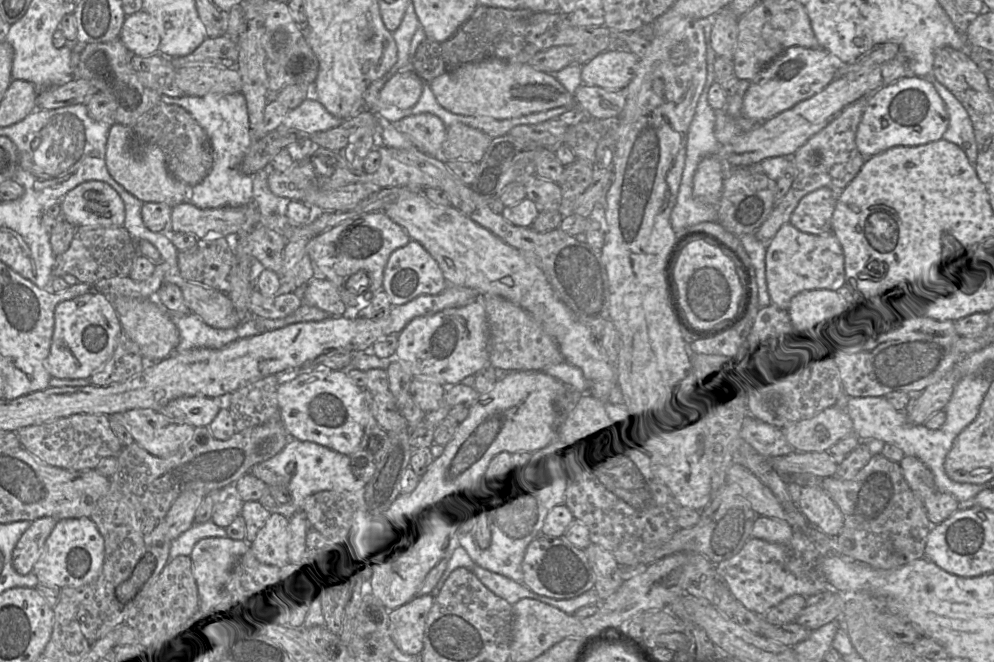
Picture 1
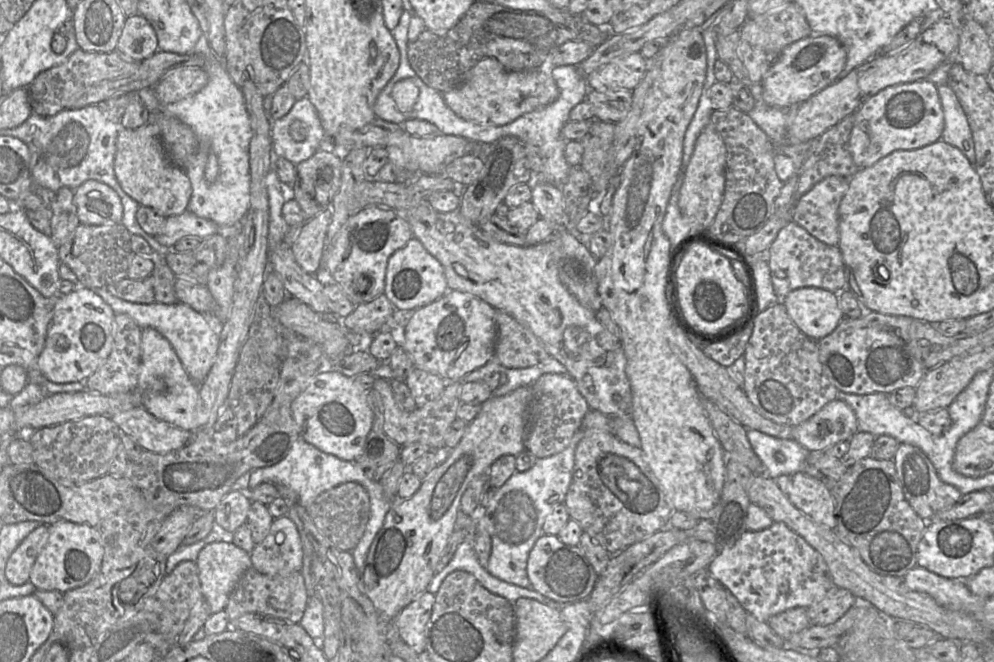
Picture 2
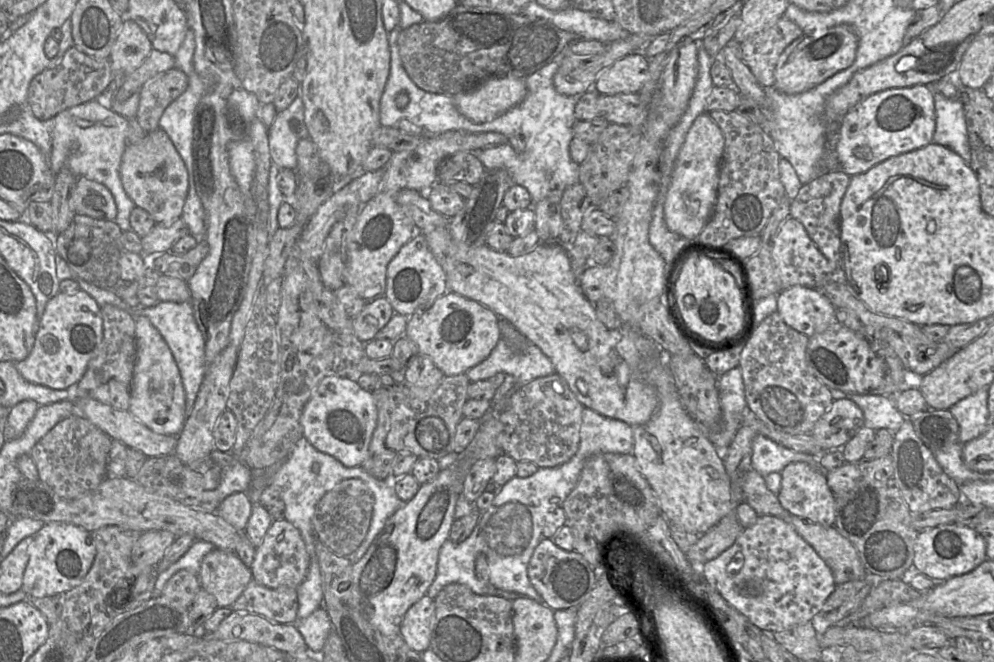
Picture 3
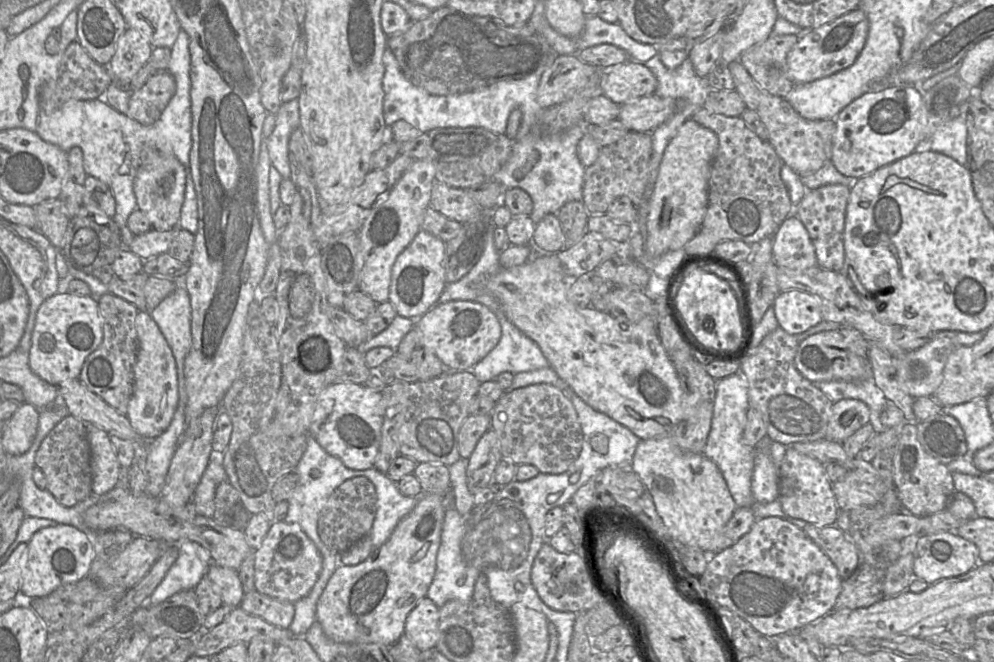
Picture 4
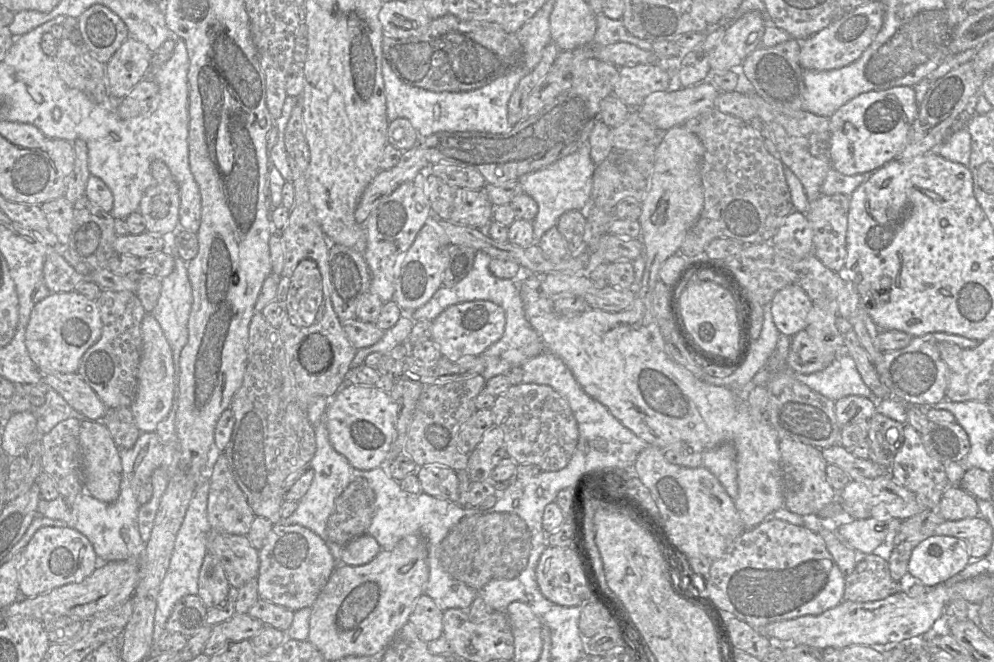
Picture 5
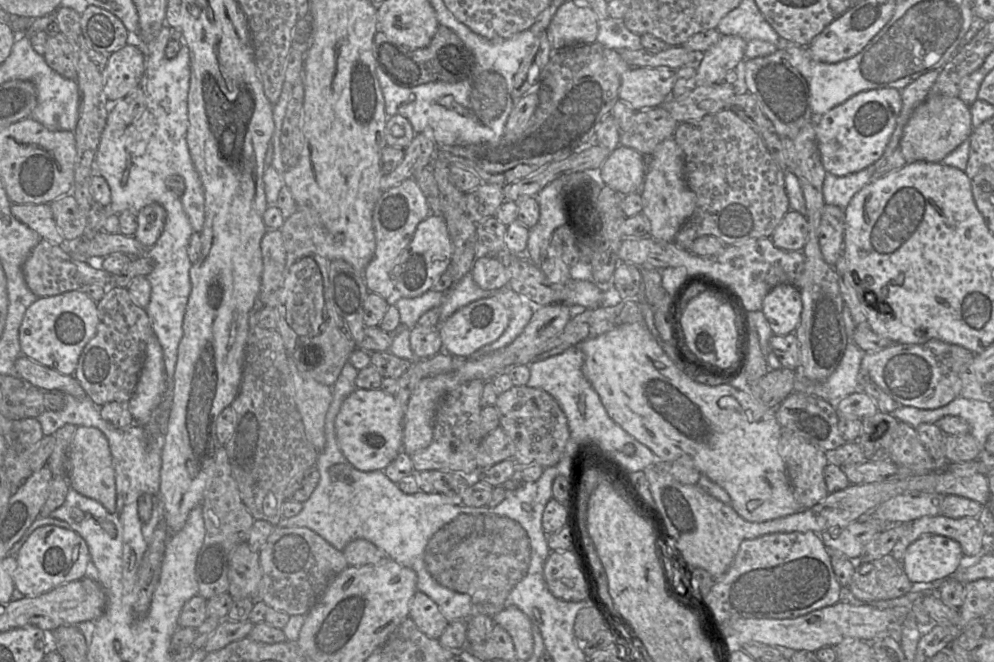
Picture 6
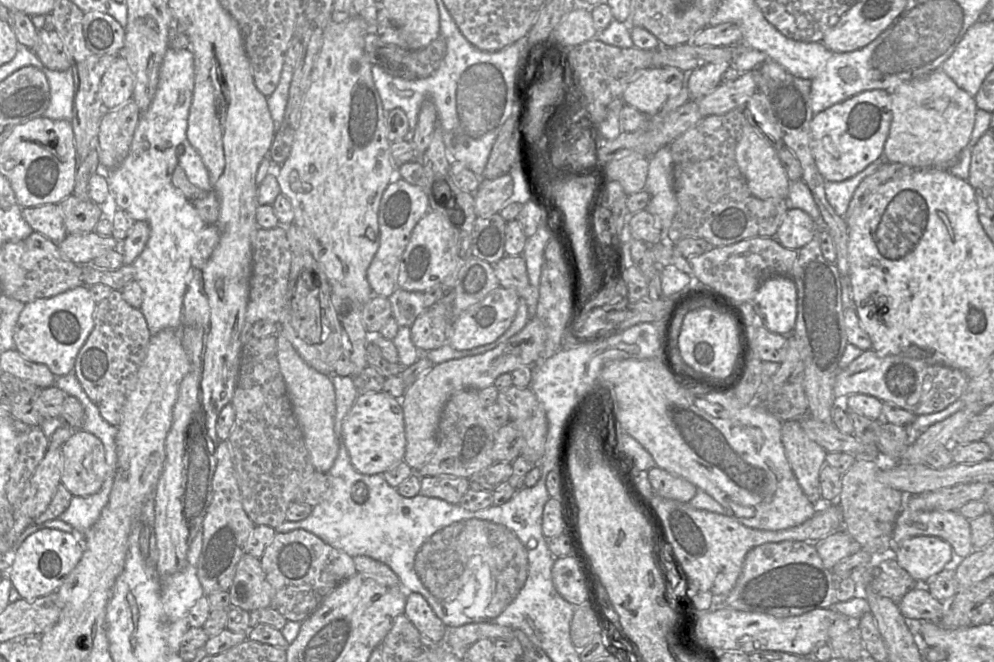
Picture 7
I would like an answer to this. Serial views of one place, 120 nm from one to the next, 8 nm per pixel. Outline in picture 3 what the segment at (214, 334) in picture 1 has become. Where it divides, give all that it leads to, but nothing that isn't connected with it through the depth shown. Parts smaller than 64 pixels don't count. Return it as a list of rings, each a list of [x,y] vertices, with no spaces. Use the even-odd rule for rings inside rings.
[[[73,273],[76,282],[79,283],[80,290],[92,296],[97,304],[102,307],[106,304],[114,305],[129,312],[132,316],[146,316],[152,325],[158,330],[162,338],[167,343],[174,361],[179,369],[184,392],[185,392],[185,412],[186,418],[191,413],[196,395],[206,372],[205,360],[205,340],[202,332],[194,319],[193,309],[189,302],[158,302],[151,307],[130,307],[125,301],[119,298],[114,289],[99,288],[90,284]]]

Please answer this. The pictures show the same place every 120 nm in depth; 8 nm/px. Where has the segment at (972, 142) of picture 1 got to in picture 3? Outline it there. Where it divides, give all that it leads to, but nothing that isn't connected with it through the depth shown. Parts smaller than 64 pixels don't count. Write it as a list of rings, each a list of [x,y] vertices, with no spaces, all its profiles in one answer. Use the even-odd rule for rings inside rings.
[[[934,92],[934,103],[936,127],[933,142],[953,150],[969,165],[971,153],[962,102]]]

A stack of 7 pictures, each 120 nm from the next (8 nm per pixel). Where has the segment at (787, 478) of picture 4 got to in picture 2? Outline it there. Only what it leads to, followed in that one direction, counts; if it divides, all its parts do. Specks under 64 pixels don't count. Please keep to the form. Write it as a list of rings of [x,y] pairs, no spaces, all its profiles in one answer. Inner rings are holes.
[[[803,472],[793,474],[790,479],[789,501],[818,525],[834,530],[837,525],[834,500],[825,484]]]

